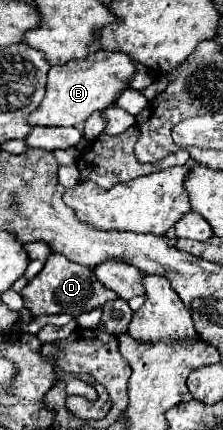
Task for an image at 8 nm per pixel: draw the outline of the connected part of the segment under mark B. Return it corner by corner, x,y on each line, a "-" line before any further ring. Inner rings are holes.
98,51
90,57
84,57
82,61
68,61
66,65
54,65
48,71
48,83
46,83
46,95
38,109
30,113
28,125
36,127
74,127
78,123
84,123
94,111
106,109
114,105
114,101
120,97
124,89
128,89
128,83
132,81
136,69
132,59
126,53
112,53
112,51

